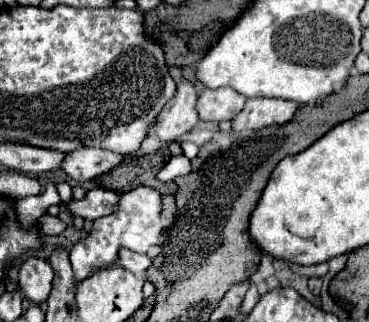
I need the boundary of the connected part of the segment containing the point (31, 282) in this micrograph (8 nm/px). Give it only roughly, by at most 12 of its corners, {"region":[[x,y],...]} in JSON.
{"region":[[41,258],[19,268],[19,286],[31,304],[45,304],[53,270]]}

